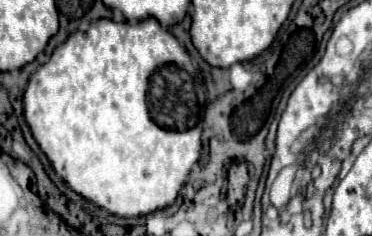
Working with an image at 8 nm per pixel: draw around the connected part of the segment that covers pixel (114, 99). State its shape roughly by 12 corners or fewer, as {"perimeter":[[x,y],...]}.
{"perimeter":[[98,19],[30,77],[24,117],[112,215],[200,159],[188,51]]}

